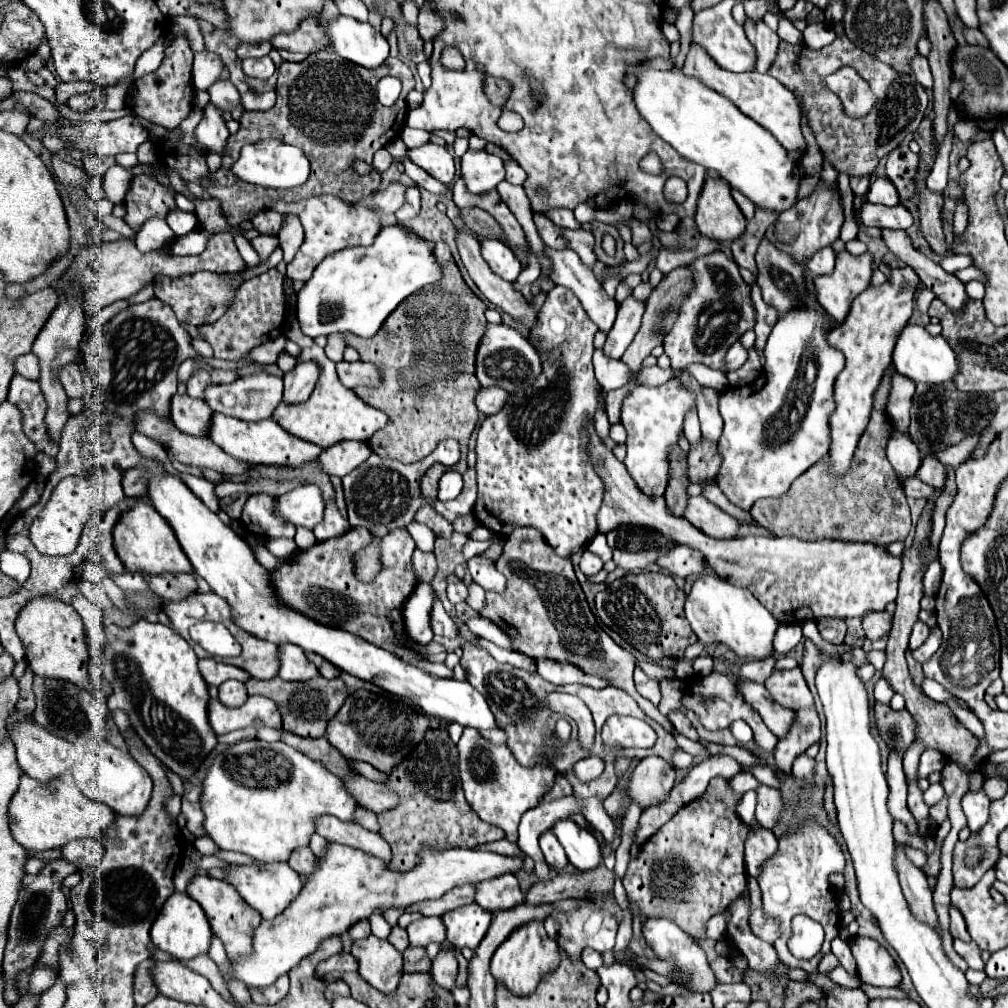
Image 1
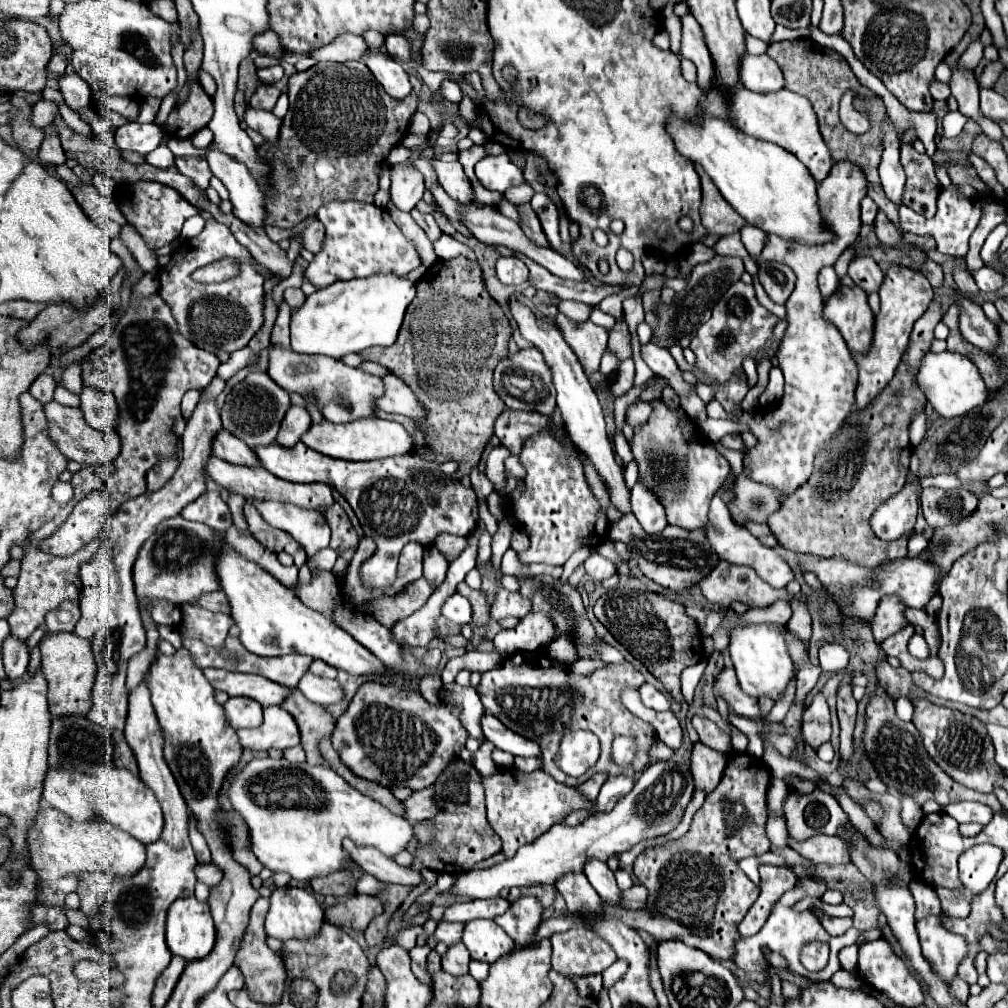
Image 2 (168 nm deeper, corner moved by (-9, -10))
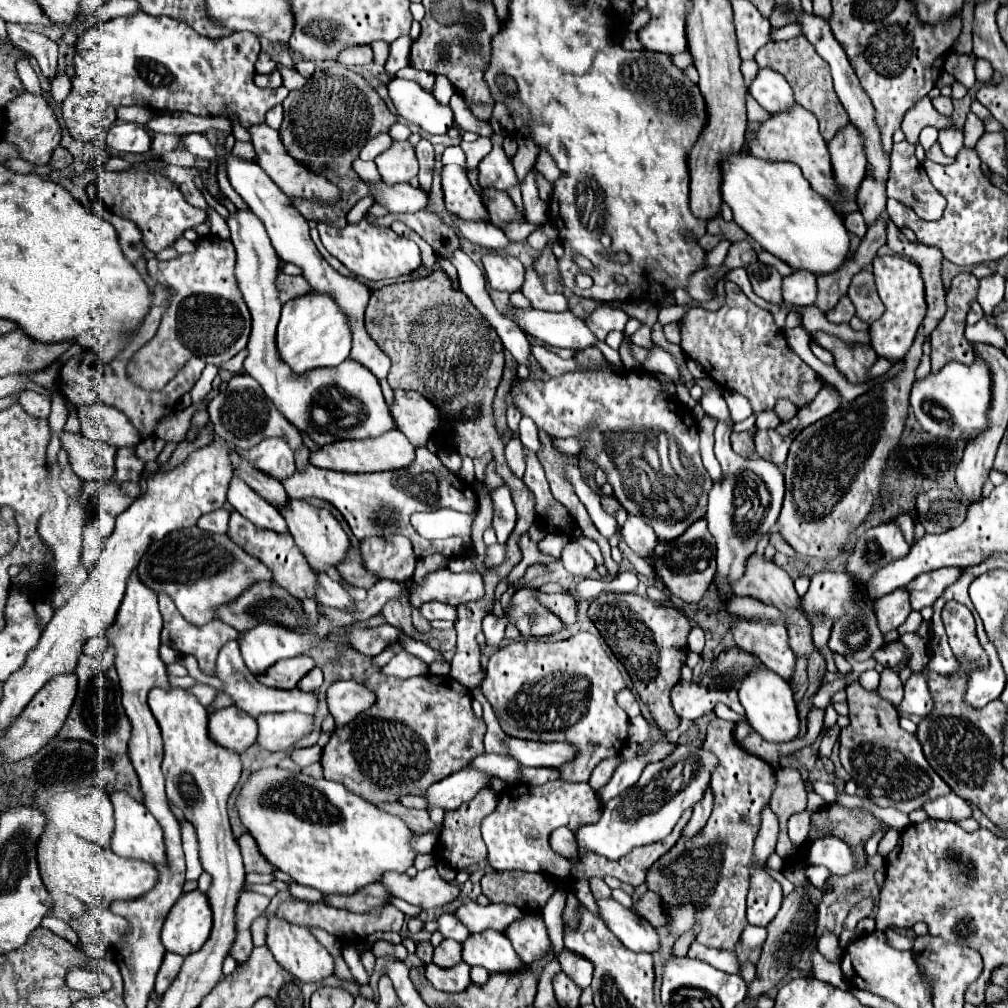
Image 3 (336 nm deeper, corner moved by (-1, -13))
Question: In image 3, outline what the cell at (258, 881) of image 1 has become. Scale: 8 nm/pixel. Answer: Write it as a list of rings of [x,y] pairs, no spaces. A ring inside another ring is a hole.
[[[268,916],[266,926],[266,946],[274,954],[274,958],[296,978],[302,982],[316,982],[324,980],[334,972],[334,960],[328,954],[328,950],[316,940],[316,936],[310,932],[308,926],[300,926],[288,920],[282,920],[278,916]]]

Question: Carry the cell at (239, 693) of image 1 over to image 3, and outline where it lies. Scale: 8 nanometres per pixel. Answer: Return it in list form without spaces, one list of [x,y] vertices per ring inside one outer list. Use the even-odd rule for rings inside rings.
[[[228,706],[210,714],[208,732],[214,742],[220,742],[224,748],[240,754],[256,742],[258,724],[248,712]]]

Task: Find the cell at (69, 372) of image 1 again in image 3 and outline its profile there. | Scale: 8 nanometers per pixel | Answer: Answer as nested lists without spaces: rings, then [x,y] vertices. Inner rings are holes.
[[[80,406],[78,418],[82,436],[90,438],[92,442],[106,442],[116,448],[134,446],[140,442],[140,436],[128,418],[112,406]]]

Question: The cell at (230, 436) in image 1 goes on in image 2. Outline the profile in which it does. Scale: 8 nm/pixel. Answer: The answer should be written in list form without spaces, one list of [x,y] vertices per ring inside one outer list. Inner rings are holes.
[[[270,443],[266,447],[256,447],[256,455],[262,467],[276,477],[294,483],[328,483],[350,503],[364,535],[372,537],[380,547],[380,551],[376,551],[360,569],[364,583],[370,587],[392,585],[398,555],[408,541],[418,541],[420,545],[430,547],[440,533],[466,537],[476,527],[476,493],[472,487],[464,487],[458,479],[454,479],[454,473],[458,471],[456,461],[428,463],[412,453],[372,463],[348,463],[342,459],[324,457],[304,443],[298,443],[294,449],[284,449]]]

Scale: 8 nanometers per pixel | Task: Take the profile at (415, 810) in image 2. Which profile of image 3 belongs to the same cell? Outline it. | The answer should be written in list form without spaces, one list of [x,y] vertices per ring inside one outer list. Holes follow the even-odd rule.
[[[464,768],[456,774],[450,774],[448,778],[432,784],[426,792],[428,810],[442,808],[442,810],[456,810],[462,802],[472,798],[476,790],[484,788],[488,784],[490,776],[484,772],[478,772],[474,768]]]

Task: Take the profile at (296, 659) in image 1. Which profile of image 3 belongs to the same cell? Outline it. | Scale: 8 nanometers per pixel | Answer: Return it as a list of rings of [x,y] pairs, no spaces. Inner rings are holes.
[[[338,680],[326,690],[326,704],[336,720],[336,726],[348,724],[356,714],[364,712],[376,696],[364,684],[352,680]]]

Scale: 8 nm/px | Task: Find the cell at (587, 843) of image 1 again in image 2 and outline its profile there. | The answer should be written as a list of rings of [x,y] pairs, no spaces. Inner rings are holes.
[[[590,859],[584,865],[584,875],[588,877],[588,881],[592,883],[592,887],[596,889],[596,893],[600,895],[600,899],[612,907],[622,907],[620,903],[620,889],[616,885],[614,873],[608,869],[606,863],[598,861],[598,859]]]

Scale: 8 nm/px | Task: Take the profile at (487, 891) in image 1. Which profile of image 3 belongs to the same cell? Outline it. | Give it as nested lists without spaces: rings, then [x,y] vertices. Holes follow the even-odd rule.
[[[522,916],[520,920],[512,922],[504,934],[524,964],[532,964],[550,946],[548,932],[540,916]]]

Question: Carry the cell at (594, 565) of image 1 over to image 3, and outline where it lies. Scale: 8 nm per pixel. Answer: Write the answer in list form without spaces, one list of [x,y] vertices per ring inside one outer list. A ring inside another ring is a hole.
[[[574,542],[566,544],[566,548],[562,552],[562,562],[564,562],[564,568],[578,578],[588,578],[596,570],[594,558],[582,546],[578,546]]]

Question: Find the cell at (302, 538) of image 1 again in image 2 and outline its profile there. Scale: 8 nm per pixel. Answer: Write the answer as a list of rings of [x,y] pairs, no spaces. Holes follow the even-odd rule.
[[[330,547],[322,549],[322,551],[314,557],[316,565],[318,565],[318,567],[322,567],[322,569],[326,569],[326,571],[332,571],[332,567],[334,567],[336,559],[338,559],[338,553],[336,553],[334,549],[330,549]]]

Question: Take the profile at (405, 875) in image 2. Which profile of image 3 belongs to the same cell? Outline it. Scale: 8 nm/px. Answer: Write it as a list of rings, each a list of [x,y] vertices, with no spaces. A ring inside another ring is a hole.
[[[436,866],[418,872],[414,878],[400,872],[384,872],[380,882],[392,896],[398,896],[424,910],[444,906],[460,894],[460,888],[456,884],[450,884],[440,878]]]

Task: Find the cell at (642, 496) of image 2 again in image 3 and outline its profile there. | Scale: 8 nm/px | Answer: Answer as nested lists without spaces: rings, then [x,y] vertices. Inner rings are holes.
[[[630,514],[628,520],[624,522],[622,534],[626,544],[642,558],[648,558],[652,554],[658,540],[652,526],[648,526],[648,522],[642,516],[634,516],[634,514]]]

